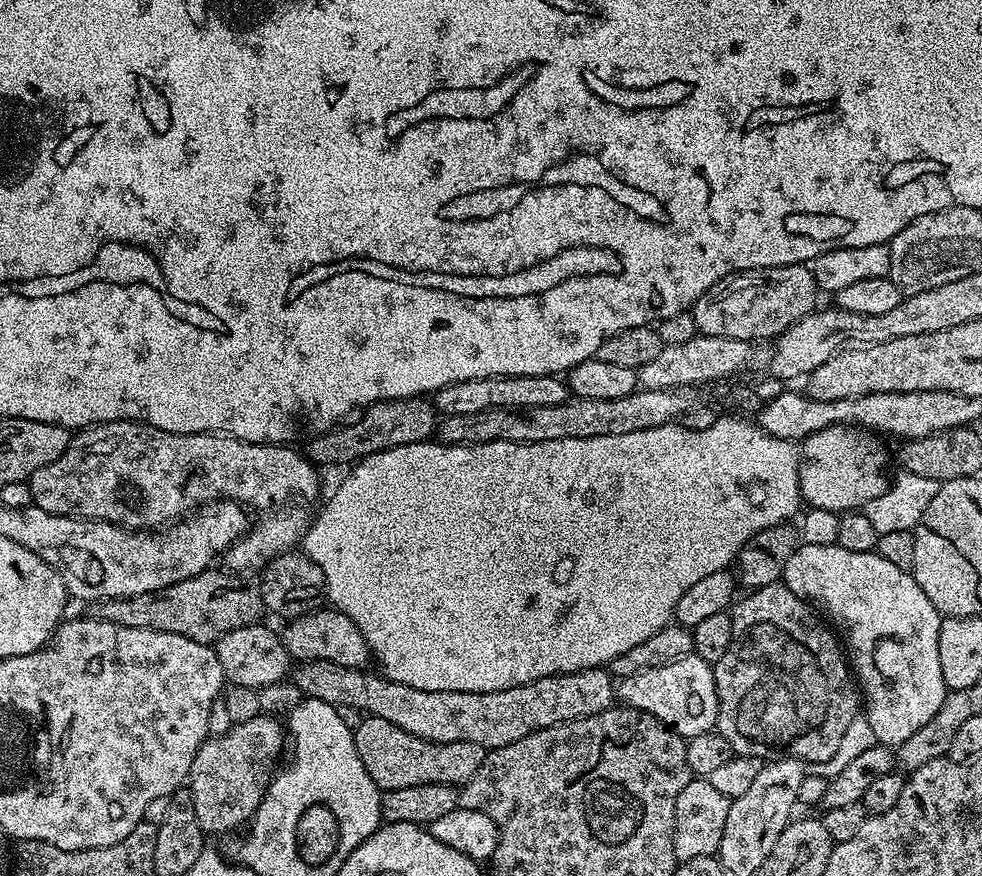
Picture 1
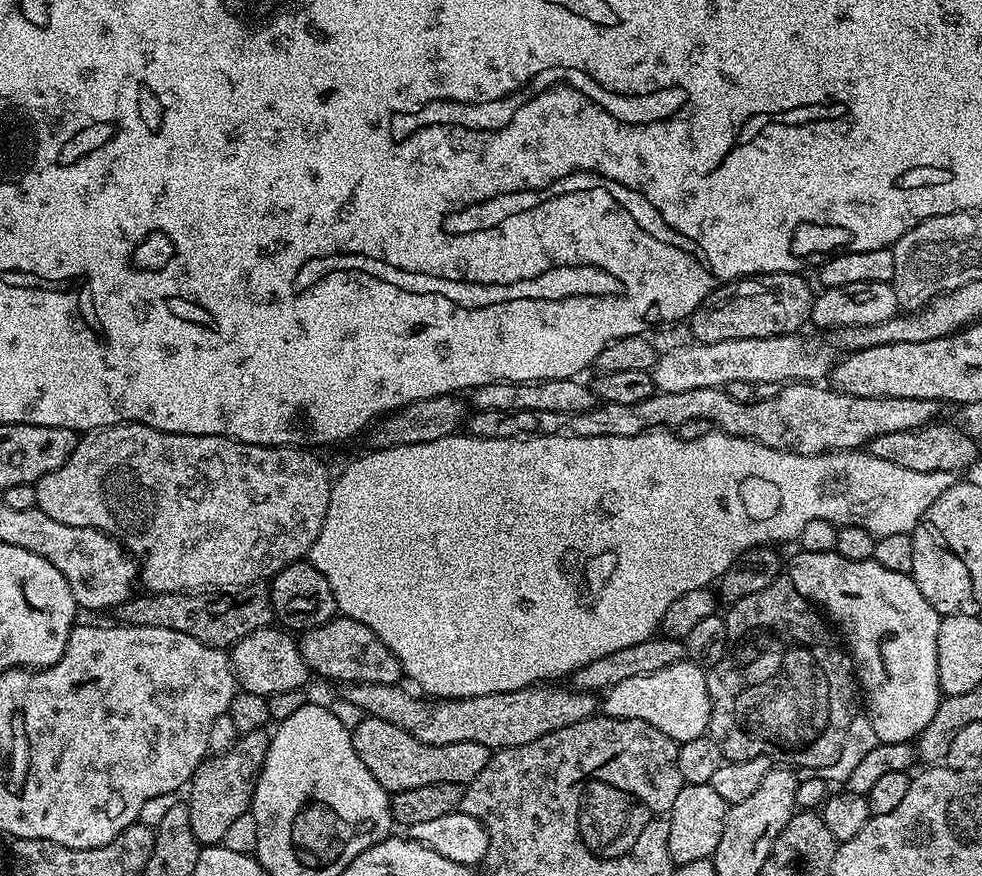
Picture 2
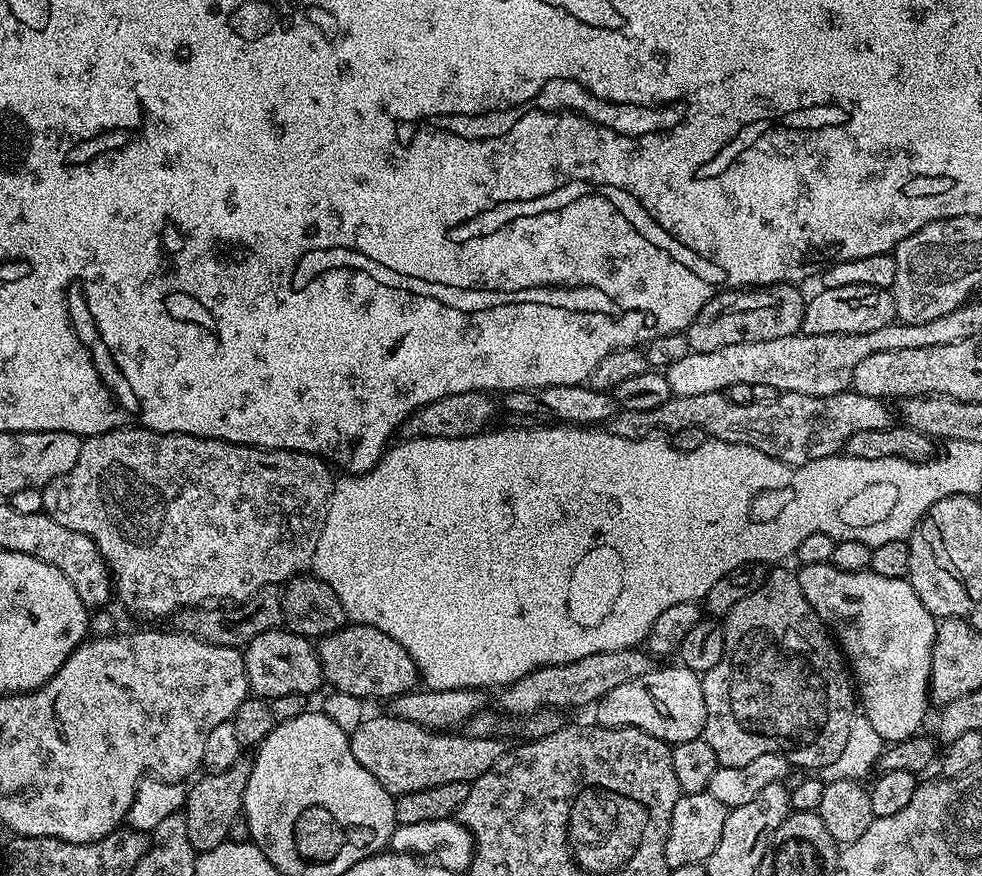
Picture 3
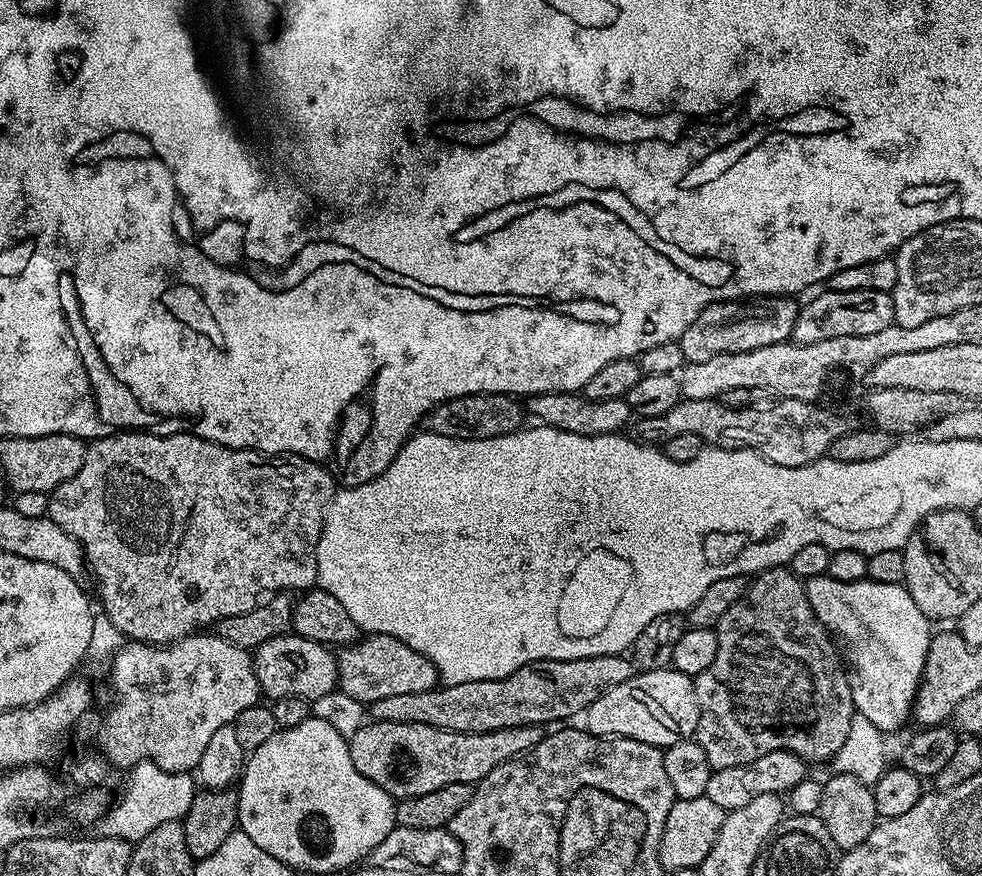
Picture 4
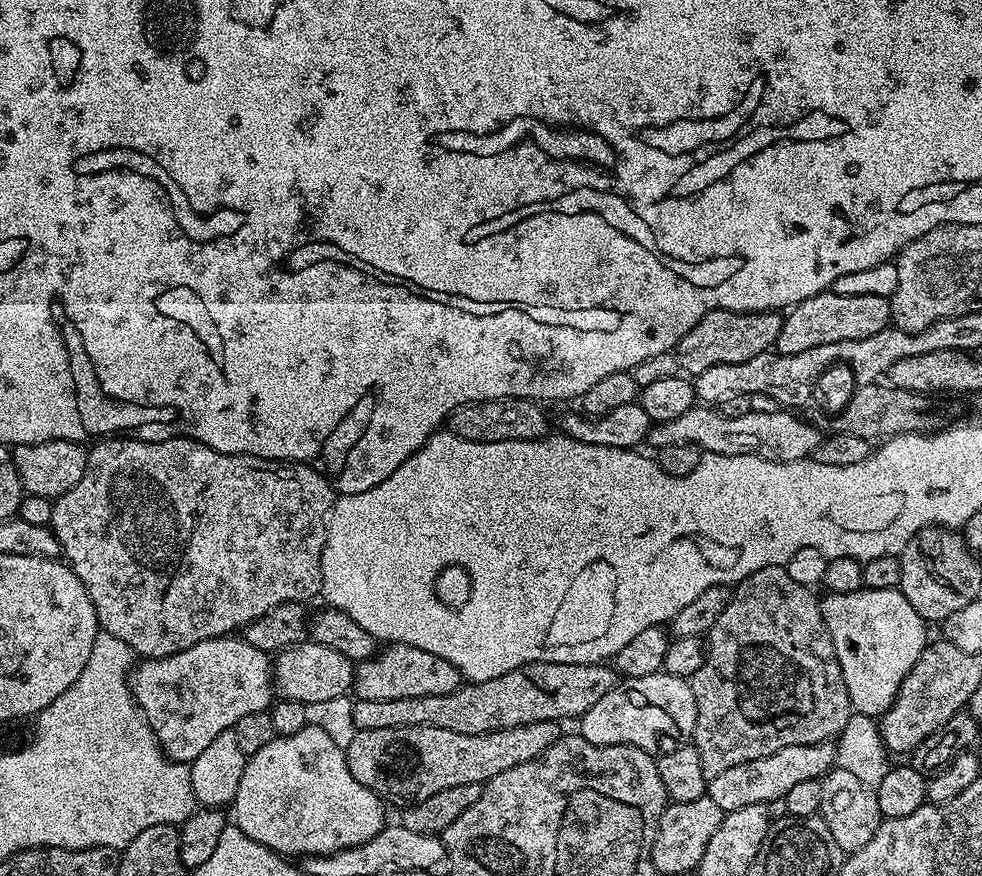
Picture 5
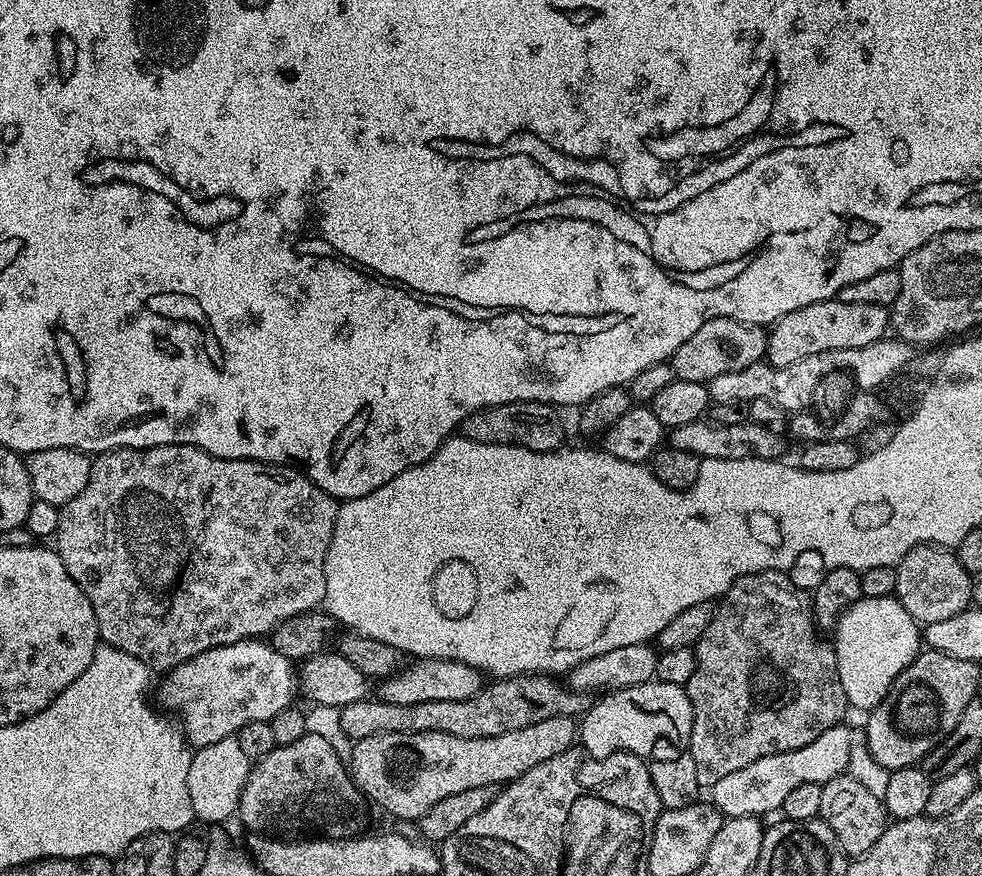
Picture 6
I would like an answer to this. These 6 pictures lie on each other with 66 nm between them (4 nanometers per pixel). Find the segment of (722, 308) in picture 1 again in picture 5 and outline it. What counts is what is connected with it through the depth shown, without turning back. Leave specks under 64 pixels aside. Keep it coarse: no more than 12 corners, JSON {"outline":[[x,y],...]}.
{"outline":[[707,312],[676,344],[681,373],[769,351],[784,316]]}

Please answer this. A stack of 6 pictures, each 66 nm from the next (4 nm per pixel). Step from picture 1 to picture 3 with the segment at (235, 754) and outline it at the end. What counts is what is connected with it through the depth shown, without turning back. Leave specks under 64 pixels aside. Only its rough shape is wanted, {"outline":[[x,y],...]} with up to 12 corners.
{"outline":[[252,760],[187,789],[190,846],[214,850],[244,807]]}

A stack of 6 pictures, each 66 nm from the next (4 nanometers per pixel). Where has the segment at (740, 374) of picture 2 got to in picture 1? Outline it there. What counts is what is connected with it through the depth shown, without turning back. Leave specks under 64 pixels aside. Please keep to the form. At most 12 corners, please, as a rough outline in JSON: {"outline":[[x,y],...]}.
{"outline":[[697,335],[636,369],[644,390],[691,389],[767,363],[751,340]]}

